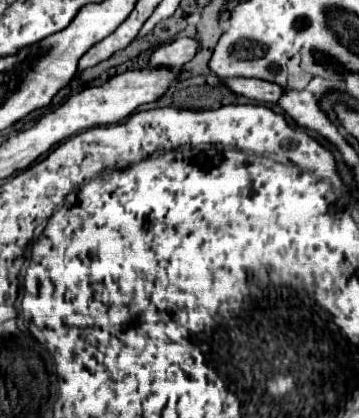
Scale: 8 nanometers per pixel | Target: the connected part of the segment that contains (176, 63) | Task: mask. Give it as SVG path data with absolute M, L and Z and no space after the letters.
M177 36L169 44L159 44L153 52L149 62L145 64L147 68L169 68L169 70L179 70L185 62L189 62L195 52L197 52L197 38L185 38Z

